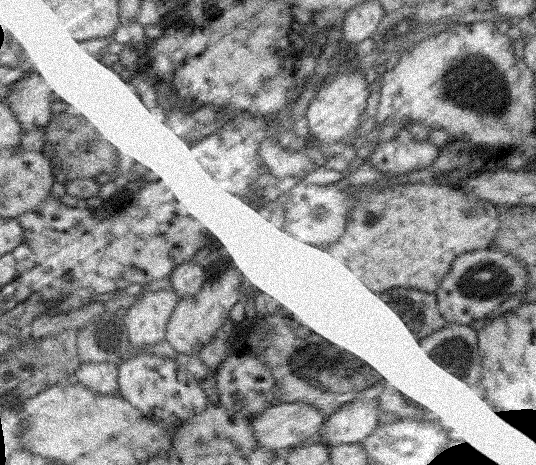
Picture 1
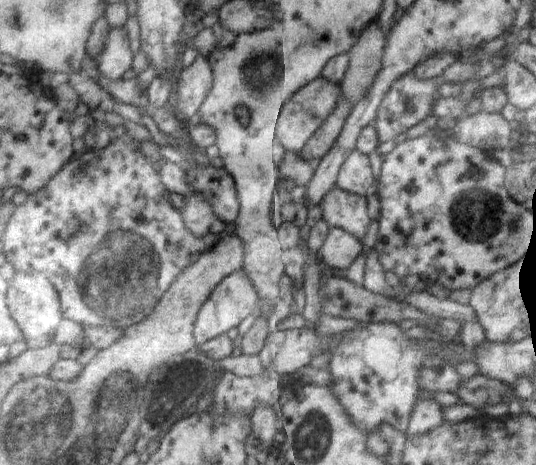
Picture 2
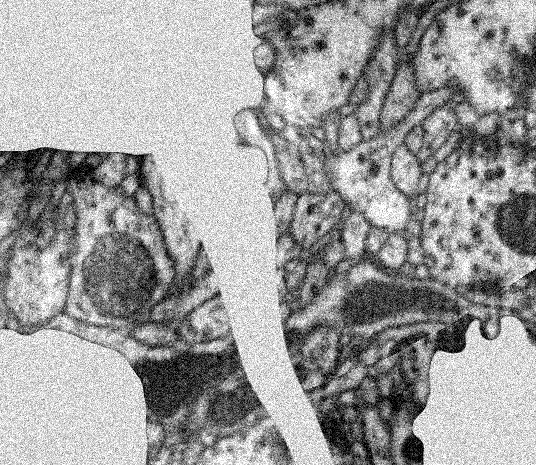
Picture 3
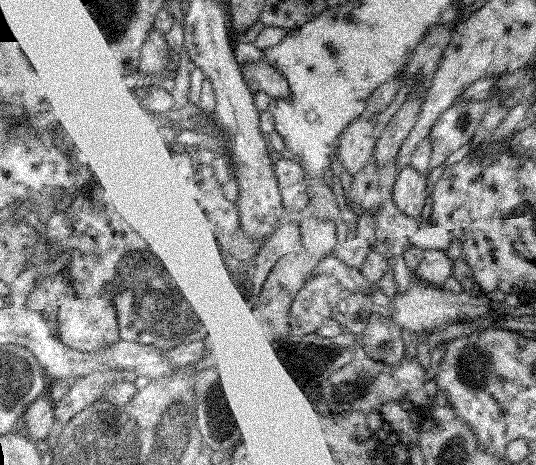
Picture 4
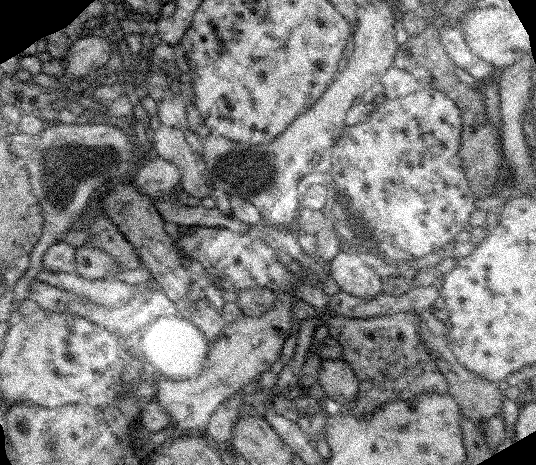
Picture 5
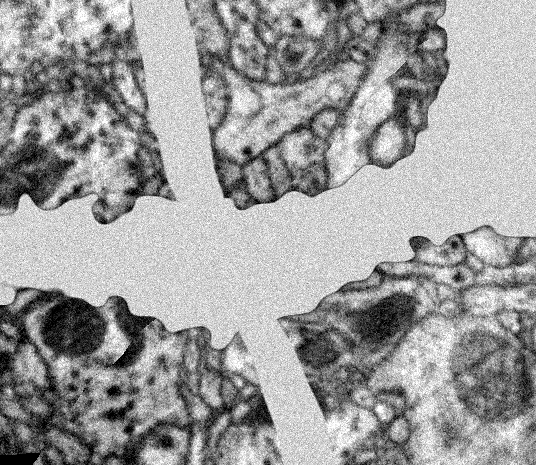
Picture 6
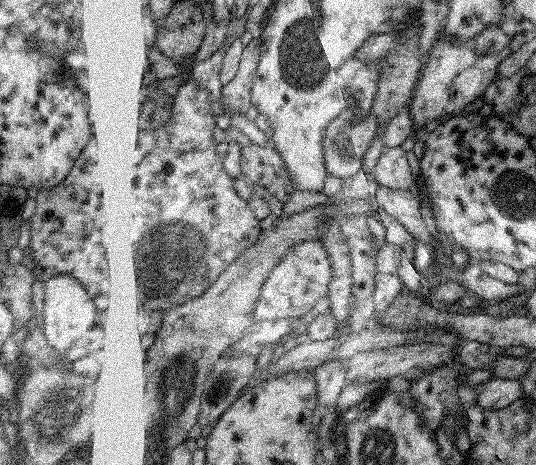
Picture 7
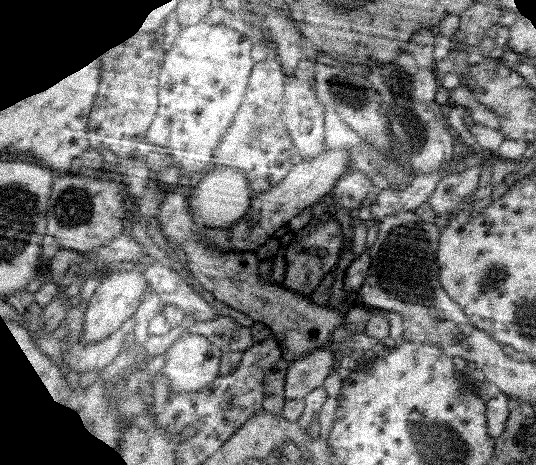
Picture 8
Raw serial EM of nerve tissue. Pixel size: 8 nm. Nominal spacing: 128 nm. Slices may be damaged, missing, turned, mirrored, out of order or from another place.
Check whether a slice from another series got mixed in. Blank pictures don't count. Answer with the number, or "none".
1

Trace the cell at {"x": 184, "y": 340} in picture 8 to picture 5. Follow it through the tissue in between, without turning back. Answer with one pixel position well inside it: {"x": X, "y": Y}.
{"x": 339, "y": 380}

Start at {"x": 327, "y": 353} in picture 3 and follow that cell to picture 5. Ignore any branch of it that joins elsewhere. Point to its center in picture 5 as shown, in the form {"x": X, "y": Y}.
{"x": 171, "y": 109}

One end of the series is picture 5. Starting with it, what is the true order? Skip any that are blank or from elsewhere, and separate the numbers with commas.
5, 8, 6, 3, 4, 2, 7

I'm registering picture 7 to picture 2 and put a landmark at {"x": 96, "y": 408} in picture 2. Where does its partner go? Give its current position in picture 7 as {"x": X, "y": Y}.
{"x": 154, "y": 393}

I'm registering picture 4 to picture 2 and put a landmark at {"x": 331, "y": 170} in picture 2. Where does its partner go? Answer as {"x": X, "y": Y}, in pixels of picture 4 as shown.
{"x": 393, "y": 196}

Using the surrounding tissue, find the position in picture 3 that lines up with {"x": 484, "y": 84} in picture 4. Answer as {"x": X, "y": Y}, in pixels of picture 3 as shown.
{"x": 461, "y": 84}

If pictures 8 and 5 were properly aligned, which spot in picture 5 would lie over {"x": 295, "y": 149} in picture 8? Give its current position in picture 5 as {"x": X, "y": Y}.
{"x": 135, "y": 271}

